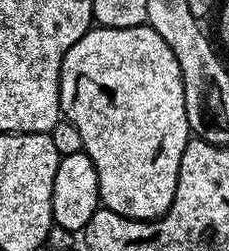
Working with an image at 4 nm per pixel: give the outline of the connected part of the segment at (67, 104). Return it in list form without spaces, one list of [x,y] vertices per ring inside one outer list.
[[[148,24],[133,28],[99,26],[87,31],[65,56],[59,77],[62,117],[81,132],[83,153],[93,160],[99,181],[99,201],[106,209],[135,222],[159,218],[173,204],[181,152],[193,135],[186,119],[181,68],[173,51]]]

